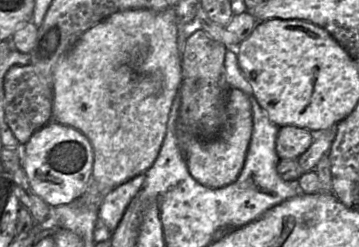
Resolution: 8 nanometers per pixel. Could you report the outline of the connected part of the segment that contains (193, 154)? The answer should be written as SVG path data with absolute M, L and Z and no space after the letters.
M229 88L227 95L227 126L224 132L211 140L200 140L192 134L181 134L179 147L190 175L209 188L221 188L234 182L244 165L253 129L252 108L249 97L237 88Z

